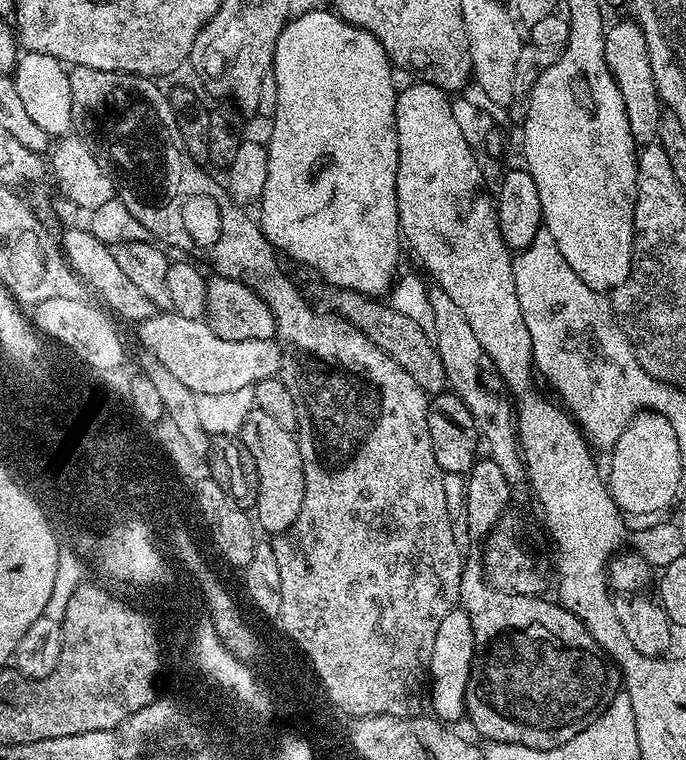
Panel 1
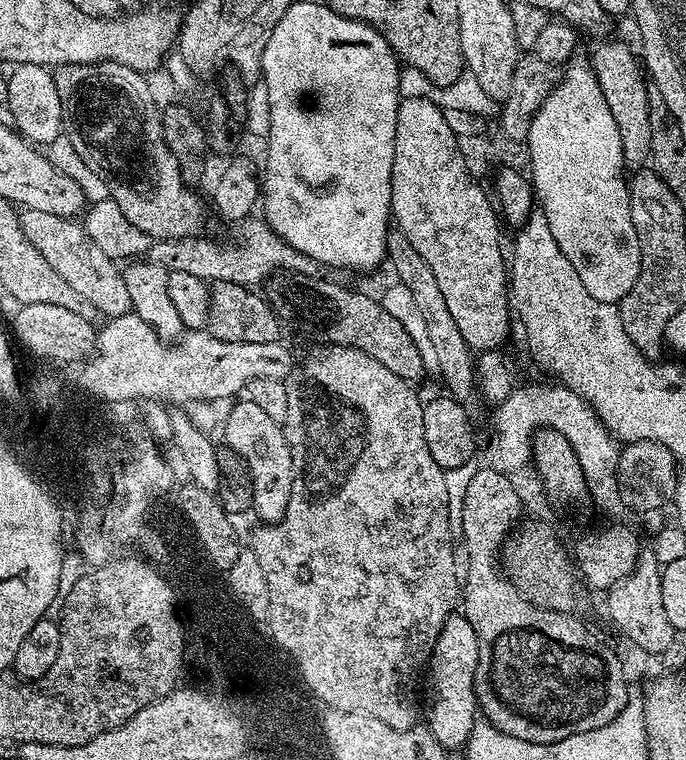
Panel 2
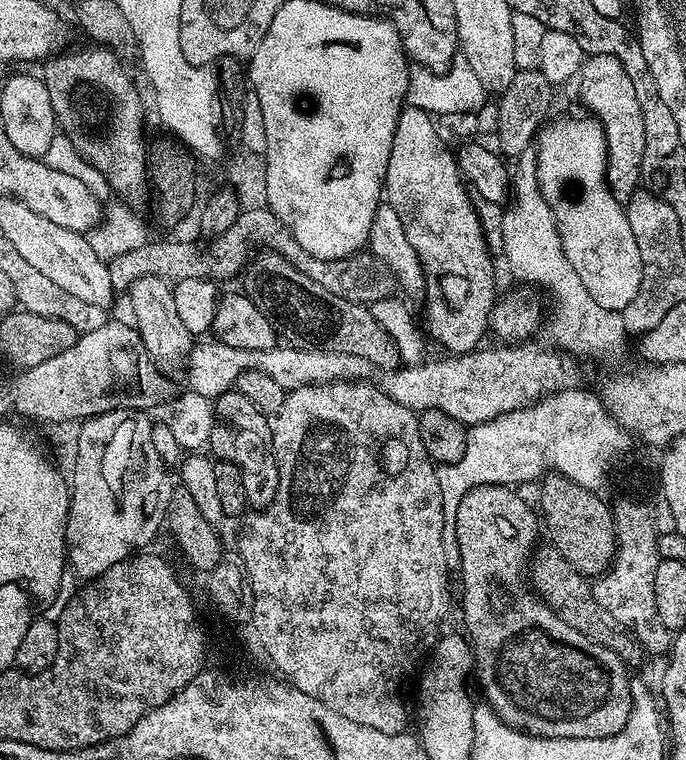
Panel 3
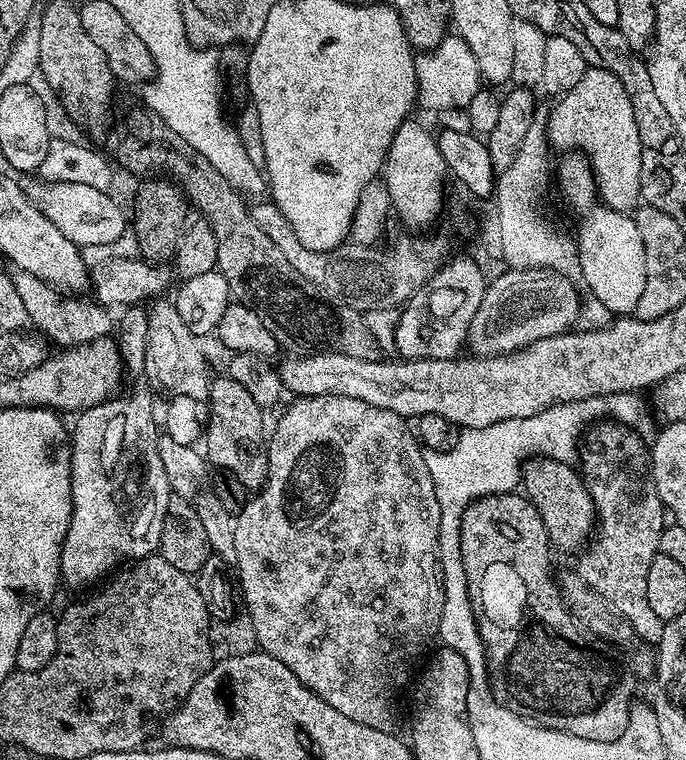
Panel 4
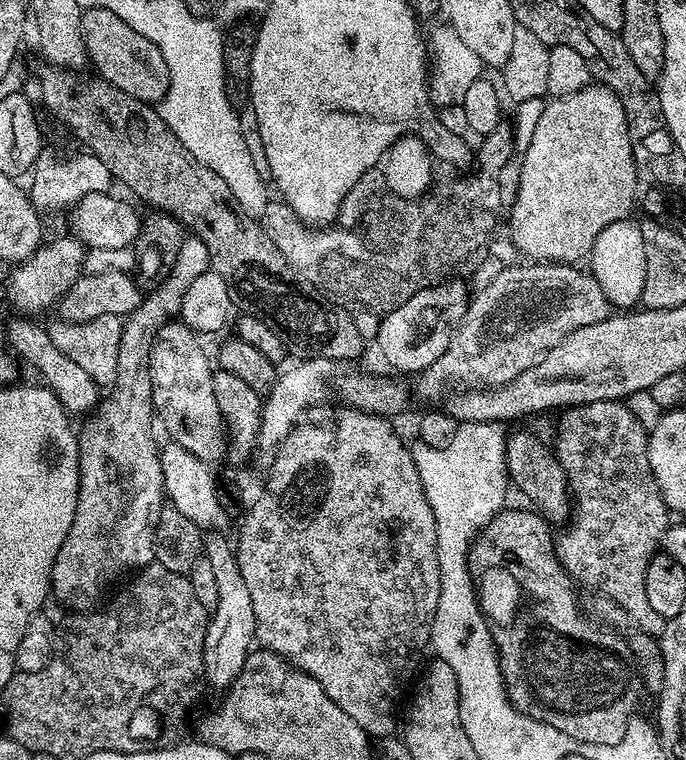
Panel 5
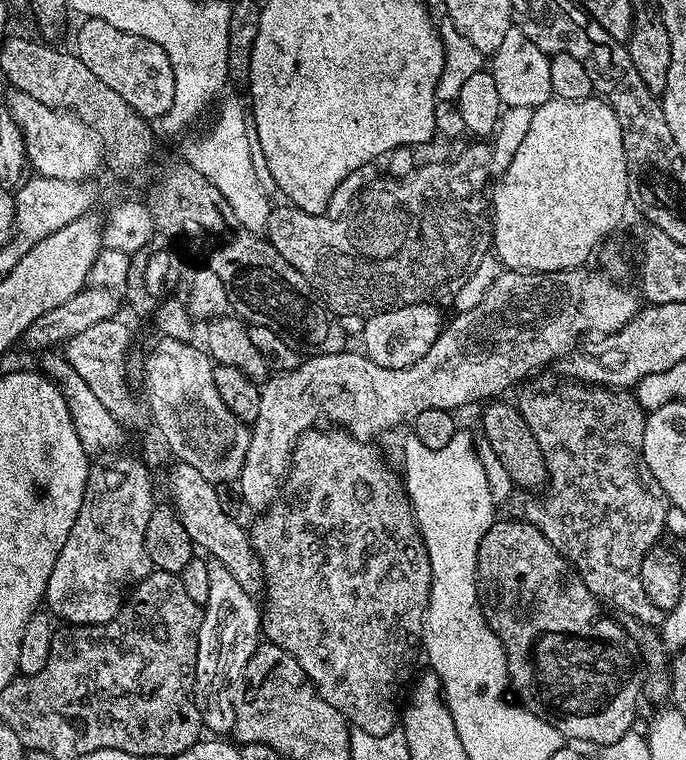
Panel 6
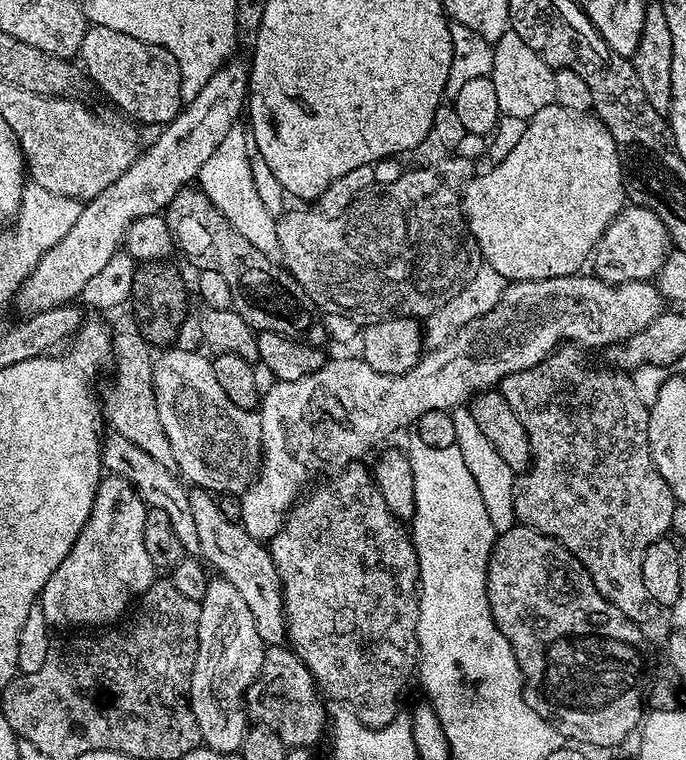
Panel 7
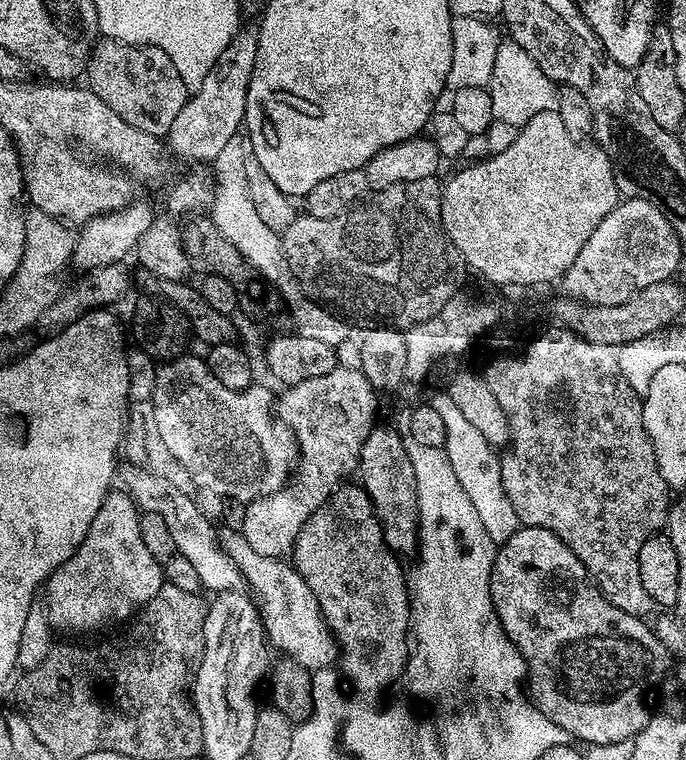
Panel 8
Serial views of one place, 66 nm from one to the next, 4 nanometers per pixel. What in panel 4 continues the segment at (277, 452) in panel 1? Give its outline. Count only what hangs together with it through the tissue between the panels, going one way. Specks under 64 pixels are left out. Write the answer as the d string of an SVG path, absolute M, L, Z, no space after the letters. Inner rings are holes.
M226 374L213 379L208 386L207 407L212 407L210 418L206 420L206 440L208 450L206 460L213 469L234 474L242 486L250 490L263 488L268 478L268 449L266 447L266 428L264 432L265 409L254 402L254 397L243 386L234 382Z

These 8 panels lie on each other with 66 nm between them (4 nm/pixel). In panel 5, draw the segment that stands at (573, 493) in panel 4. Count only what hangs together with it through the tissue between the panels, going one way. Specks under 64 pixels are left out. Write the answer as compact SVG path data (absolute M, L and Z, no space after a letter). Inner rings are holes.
M509 431L507 438L506 466L508 479L514 485L515 491L517 488L529 500L527 503L539 512L549 525L563 525L569 519L573 503L568 490L568 475L566 470L562 470L555 451L549 445L547 448L532 432Z

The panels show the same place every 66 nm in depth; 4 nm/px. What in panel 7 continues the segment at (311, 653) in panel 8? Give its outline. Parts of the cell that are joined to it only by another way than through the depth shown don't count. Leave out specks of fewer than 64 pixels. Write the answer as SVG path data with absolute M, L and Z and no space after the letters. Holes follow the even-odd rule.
M196 488L189 493L189 500L201 559L207 565L212 564L217 569L216 572L239 591L254 615L256 631L265 645L281 645L287 633L287 625L284 623L284 595L271 551L261 541L246 534L242 524L224 520L220 505L211 493Z

